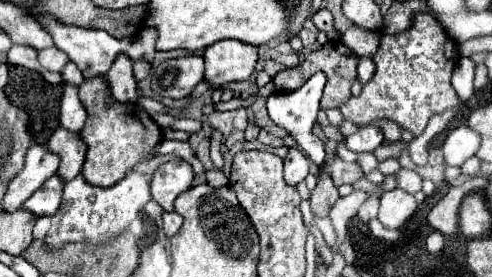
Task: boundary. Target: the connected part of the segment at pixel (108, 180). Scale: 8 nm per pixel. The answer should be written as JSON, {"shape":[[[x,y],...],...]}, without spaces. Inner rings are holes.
{"shape":[[[104,78],[84,80],[80,84],[80,102],[88,112],[88,120],[80,132],[84,144],[88,146],[82,176],[86,178],[88,184],[94,186],[102,188],[114,186],[126,176],[126,172],[130,172],[138,162],[150,156],[150,150],[160,142],[162,132],[144,110],[138,110],[134,106],[130,108],[130,104],[128,106],[114,104],[110,100],[110,92]],[[140,114],[144,114],[144,118]]]}

